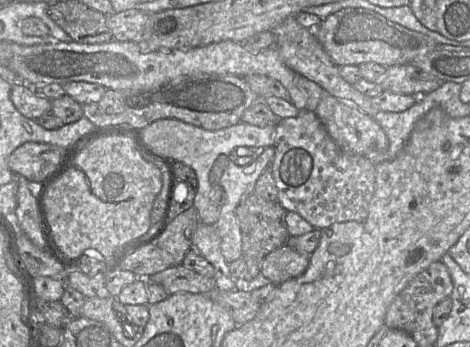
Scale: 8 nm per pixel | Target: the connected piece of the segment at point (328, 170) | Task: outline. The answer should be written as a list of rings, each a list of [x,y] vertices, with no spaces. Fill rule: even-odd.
[[[301,110],[302,113],[297,117],[289,117],[282,119],[276,126],[275,140],[273,148],[275,151],[274,159],[270,165],[273,178],[278,191],[278,203],[288,212],[292,211],[299,214],[303,219],[309,222],[314,228],[324,229],[334,223],[366,220],[369,213],[369,204],[376,189],[376,165],[368,158],[352,154],[342,150],[334,140],[329,136],[315,111]]]

